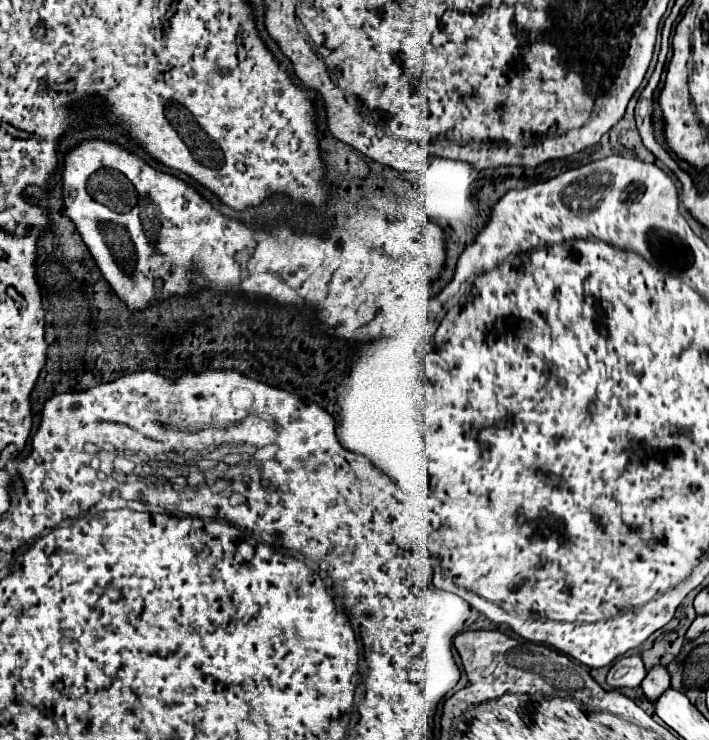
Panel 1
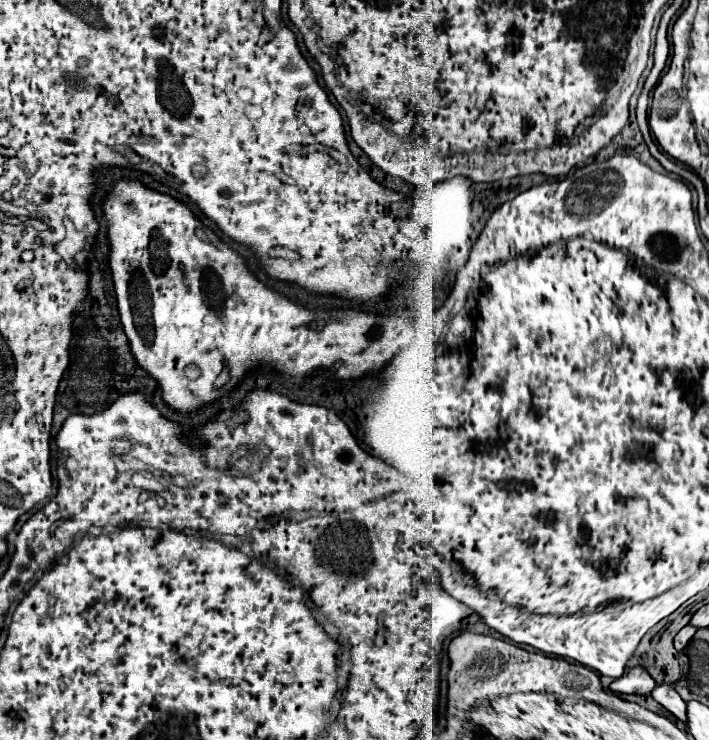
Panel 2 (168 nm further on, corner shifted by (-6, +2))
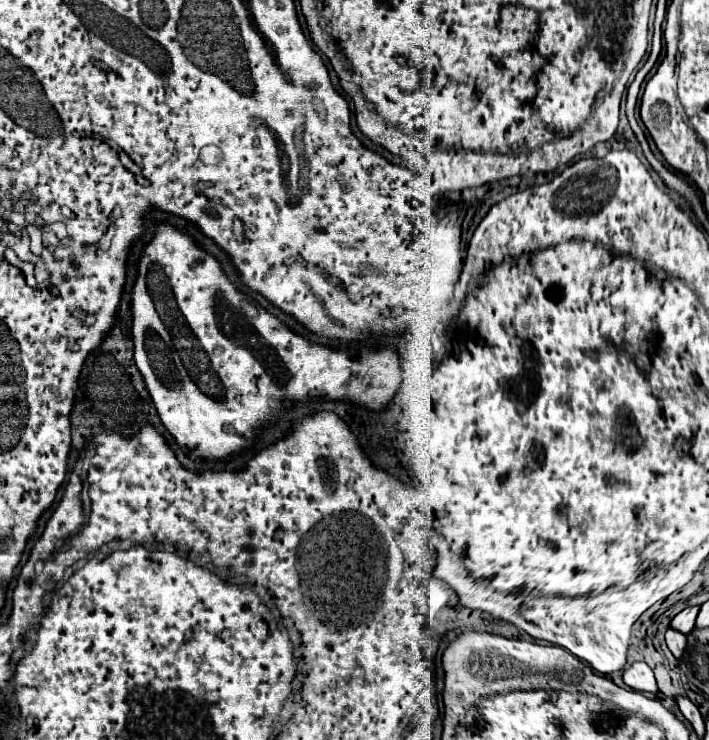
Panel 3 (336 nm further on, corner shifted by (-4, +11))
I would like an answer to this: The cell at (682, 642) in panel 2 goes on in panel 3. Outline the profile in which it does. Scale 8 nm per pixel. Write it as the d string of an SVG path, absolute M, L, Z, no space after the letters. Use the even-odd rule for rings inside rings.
M668 628L668 630L666 630L666 644L668 644L670 652L672 652L676 658L680 658L682 652L684 652L684 648L686 648L686 636L684 636L682 632L674 630L674 628Z

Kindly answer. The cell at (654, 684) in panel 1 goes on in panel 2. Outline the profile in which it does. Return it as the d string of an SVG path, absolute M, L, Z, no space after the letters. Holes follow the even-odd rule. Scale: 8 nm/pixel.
M658 685L652 691L652 697L662 707L666 707L674 717L678 717L680 721L686 723L686 719L688 719L688 715L686 715L686 701L682 701L682 697L676 693L676 689L672 685Z

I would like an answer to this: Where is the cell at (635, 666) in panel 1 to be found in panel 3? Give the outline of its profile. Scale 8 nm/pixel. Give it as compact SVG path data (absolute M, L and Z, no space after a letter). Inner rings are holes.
M634 662L630 668L624 670L624 684L630 686L632 690L640 690L640 692L652 692L656 694L656 680L654 680L654 672L650 670L650 666L646 662Z

